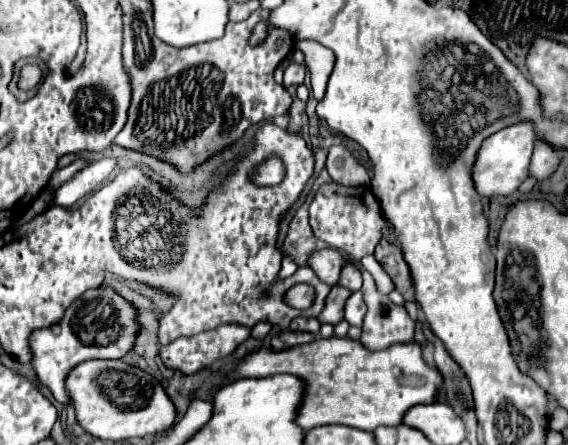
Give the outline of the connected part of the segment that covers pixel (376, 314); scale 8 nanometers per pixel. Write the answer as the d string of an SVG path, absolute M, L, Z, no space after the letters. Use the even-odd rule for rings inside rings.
M364 274L364 302L368 306L360 342L368 350L384 350L392 344L410 342L414 322L404 306L396 306L388 296L380 294L370 274Z

